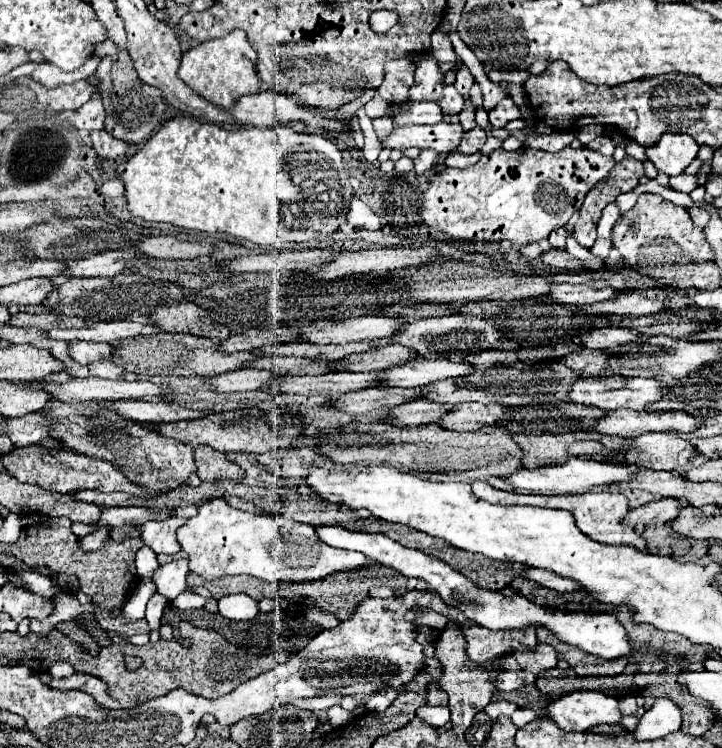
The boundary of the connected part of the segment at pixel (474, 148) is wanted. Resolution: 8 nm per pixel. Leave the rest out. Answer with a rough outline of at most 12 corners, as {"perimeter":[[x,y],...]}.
{"perimeter":[[481,127],[463,133],[461,153],[477,153],[485,143]]}

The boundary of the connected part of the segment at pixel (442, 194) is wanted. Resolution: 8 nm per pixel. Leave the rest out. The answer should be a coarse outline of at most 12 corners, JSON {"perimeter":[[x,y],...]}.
{"perimeter":[[586,146],[441,169],[423,223],[447,241],[547,239],[613,167]]}

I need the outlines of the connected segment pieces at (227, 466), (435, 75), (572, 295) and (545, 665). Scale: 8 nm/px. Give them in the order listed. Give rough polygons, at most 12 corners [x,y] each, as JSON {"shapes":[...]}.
{"shapes":[[[207,445],[195,449],[201,481],[243,479],[245,471]],[[431,53],[415,71],[413,101],[443,99],[443,75]],[[553,285],[547,297],[563,305],[591,305],[619,295],[611,287]],[[539,643],[535,651],[513,653],[535,675],[557,667],[555,649]]]}

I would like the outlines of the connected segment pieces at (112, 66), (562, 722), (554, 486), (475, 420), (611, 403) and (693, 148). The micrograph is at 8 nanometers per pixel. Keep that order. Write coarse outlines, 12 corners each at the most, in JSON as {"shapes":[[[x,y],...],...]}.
{"shapes":[[[105,57],[97,81],[105,131],[141,145],[165,121],[167,103],[131,57]],[[575,691],[551,705],[563,731],[621,721],[617,697]],[[587,459],[517,469],[513,491],[573,495],[627,481],[637,465]],[[461,403],[437,425],[453,431],[479,431],[497,423],[505,407]],[[581,379],[567,401],[643,411],[659,401],[655,379]],[[665,133],[645,149],[657,171],[681,175],[699,153],[689,135]]]}

